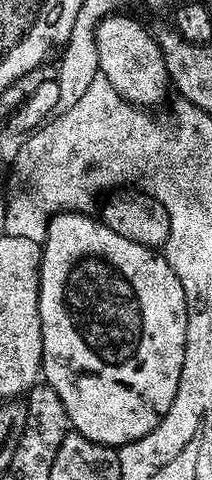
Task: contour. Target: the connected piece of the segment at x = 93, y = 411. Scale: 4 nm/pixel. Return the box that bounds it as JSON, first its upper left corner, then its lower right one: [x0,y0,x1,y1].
[38,211,186,447]

